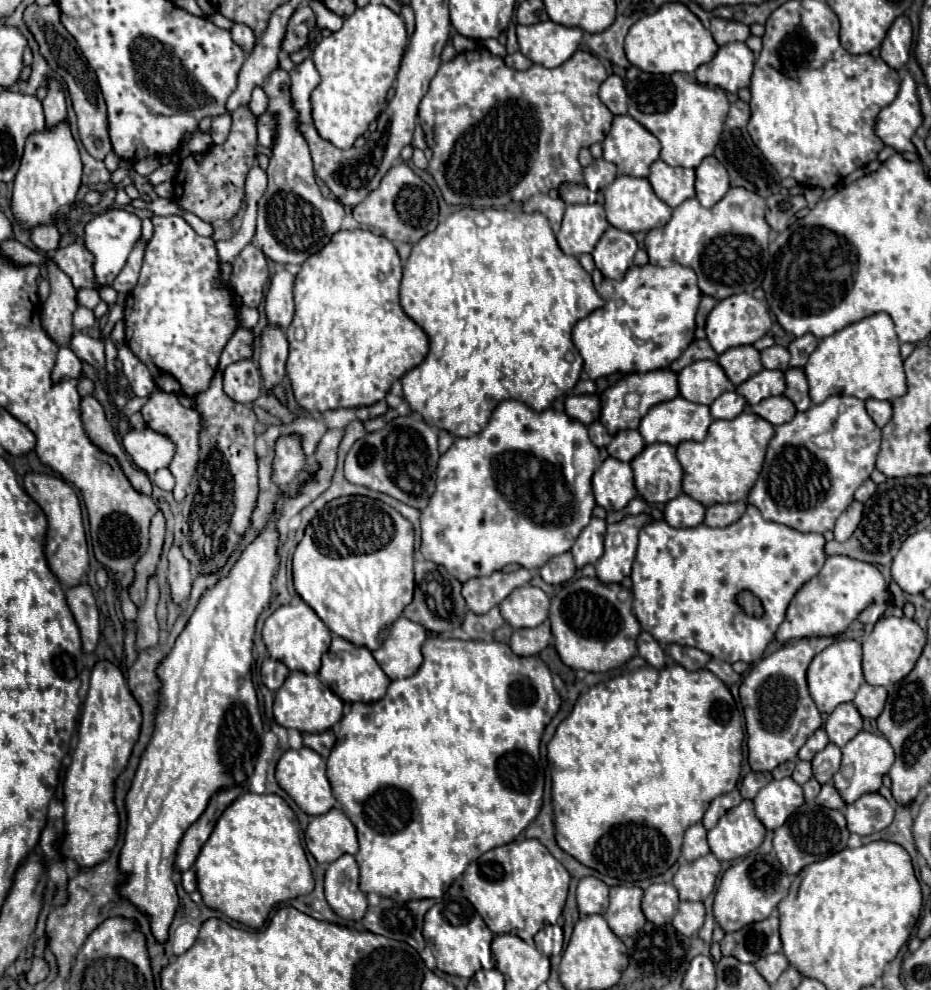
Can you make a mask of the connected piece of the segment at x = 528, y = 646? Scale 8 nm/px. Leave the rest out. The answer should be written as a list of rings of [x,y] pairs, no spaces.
[[[545,620],[537,628],[515,630],[509,640],[509,646],[519,656],[535,656],[549,644],[549,640],[551,640],[551,628],[549,620]]]

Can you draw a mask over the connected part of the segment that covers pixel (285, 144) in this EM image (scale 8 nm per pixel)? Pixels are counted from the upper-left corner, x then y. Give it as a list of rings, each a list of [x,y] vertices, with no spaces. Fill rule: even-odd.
[[[277,68],[265,82],[263,90],[269,96],[269,110],[277,120],[277,144],[269,160],[269,186],[259,200],[257,210],[257,234],[255,242],[277,264],[303,264],[311,254],[327,246],[335,232],[341,230],[341,220],[345,216],[343,204],[325,198],[315,182],[313,160],[303,136],[295,124],[299,124],[289,96],[289,74]]]

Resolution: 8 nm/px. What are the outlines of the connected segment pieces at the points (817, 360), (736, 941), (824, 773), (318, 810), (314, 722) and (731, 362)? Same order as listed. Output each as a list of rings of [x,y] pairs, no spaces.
[[[885,312],[863,318],[847,328],[823,338],[805,364],[809,396],[813,404],[821,404],[833,394],[855,396],[859,400],[893,400],[907,392],[903,360],[899,354],[899,338],[891,316]]]
[[[773,912],[767,920],[725,934],[721,940],[721,952],[725,956],[735,956],[741,962],[755,962],[759,956],[781,952],[777,912]]]
[[[829,744],[825,750],[821,750],[813,758],[811,764],[813,764],[813,778],[819,784],[827,784],[841,766],[841,750],[839,750],[839,746]]]
[[[303,746],[301,750],[287,750],[277,762],[275,778],[279,786],[295,800],[295,804],[309,816],[319,816],[323,812],[329,812],[337,804],[331,794],[329,780],[325,776],[325,760],[307,746]]]
[[[291,672],[285,684],[275,694],[273,714],[275,714],[277,724],[285,728],[295,728],[299,732],[311,732],[311,734],[325,732],[341,720],[343,700],[335,692],[331,692],[327,686],[323,686],[317,676],[305,674],[305,672]]]
[[[735,346],[735,348],[729,348],[717,360],[719,360],[719,364],[723,366],[723,370],[727,372],[729,380],[735,386],[739,386],[747,378],[751,378],[751,376],[755,376],[757,372],[763,370],[761,360],[759,360],[759,350],[755,350],[753,346]]]

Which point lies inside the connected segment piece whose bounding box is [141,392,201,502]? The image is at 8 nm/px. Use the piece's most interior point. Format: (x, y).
(164, 414)

